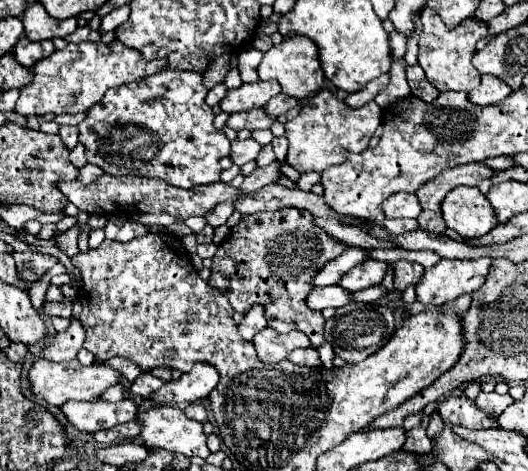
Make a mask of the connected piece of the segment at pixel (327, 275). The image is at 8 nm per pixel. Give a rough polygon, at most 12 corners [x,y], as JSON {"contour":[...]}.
{"contour":[[346,248],[318,270],[312,286],[336,284],[354,264],[368,260],[362,248]]}

